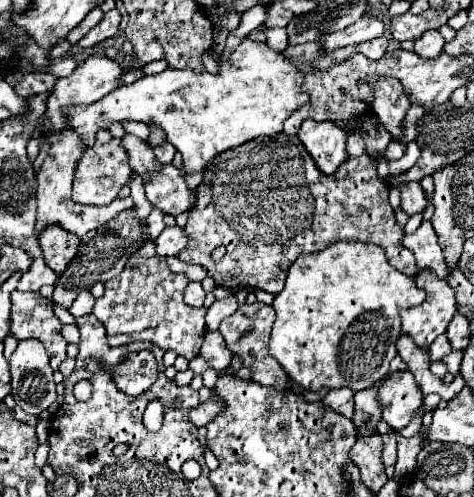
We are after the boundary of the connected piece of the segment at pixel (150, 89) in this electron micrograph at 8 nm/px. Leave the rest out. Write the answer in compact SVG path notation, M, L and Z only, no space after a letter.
M245 39L231 51L227 61L219 57L217 65L217 75L191 69L165 69L157 75L145 75L131 85L117 87L97 103L71 107L67 111L67 129L73 129L81 137L83 149L87 149L95 143L97 131L109 129L111 123L141 121L155 125L183 155L185 171L193 173L203 171L215 155L227 149L259 135L281 133L283 121L307 103L307 95L301 91L303 73L283 53L269 49L265 43L257 45Z

